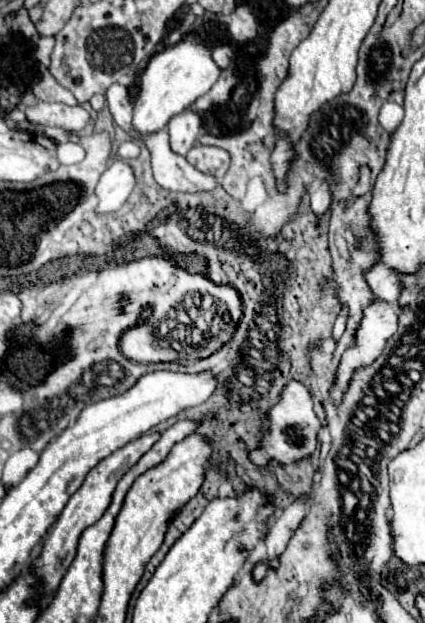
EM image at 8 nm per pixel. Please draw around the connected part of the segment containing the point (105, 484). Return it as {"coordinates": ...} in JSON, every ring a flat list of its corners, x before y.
{"coordinates":[[148,433,148,435,142,435,134,441,130,441,128,445,120,447,118,451,114,451,112,455,108,455,106,459,102,459,84,479,82,487,70,497,70,501,66,503,64,511,60,513,60,517,56,519,54,527,50,529,50,533,44,537,42,541,42,551,40,555,34,559,34,573,38,577,44,579,44,587,46,587,46,597,40,601,42,607,46,607,52,599,52,593,56,591,60,579,64,577,66,569,70,567,74,555,76,555,76,545,78,545,78,539,82,535,82,531,90,525,94,525,94,521,98,521,98,517,102,517,102,513,108,509,110,501,112,501,112,493,118,485,118,481,124,477,124,473,130,471,132,465,136,465,140,461,140,457,152,449,152,445,158,441,160,433]]}

